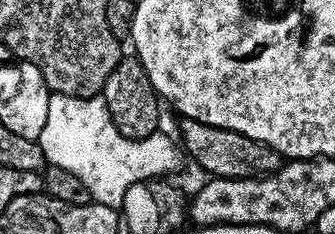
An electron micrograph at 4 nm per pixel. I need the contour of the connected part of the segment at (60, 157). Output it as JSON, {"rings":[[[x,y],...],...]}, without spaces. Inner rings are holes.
{"rings":[[[52,94],[48,99],[46,128],[42,128],[38,141],[45,163],[74,173],[95,201],[113,208],[123,207],[124,197],[137,184],[174,173],[182,159],[181,147],[173,139],[172,143],[164,132],[151,134],[149,138],[122,136],[114,120],[110,120],[110,112],[100,96],[71,98]]]}

